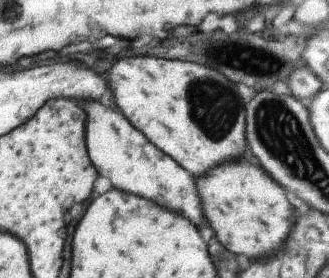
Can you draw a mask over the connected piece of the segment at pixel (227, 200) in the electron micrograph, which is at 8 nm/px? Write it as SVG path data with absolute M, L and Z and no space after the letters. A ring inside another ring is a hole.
M236 159L236 161L220 163L220 167L214 167L204 177L194 177L194 185L198 187L196 193L202 203L202 215L206 217L208 225L214 227L216 239L226 251L236 255L242 253L246 259L258 259L262 255L272 255L278 251L278 247L286 239L288 229L292 225L292 215L290 215L292 207L286 201L284 191L264 171L248 163L246 159Z

